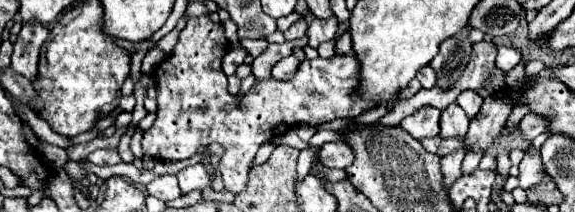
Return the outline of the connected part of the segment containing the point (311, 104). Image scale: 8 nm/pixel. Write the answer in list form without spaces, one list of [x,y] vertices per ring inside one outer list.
[[[191,17],[187,21],[187,27],[179,33],[177,45],[173,47],[171,55],[163,59],[155,69],[155,87],[157,87],[157,119],[149,131],[143,133],[143,153],[151,155],[155,159],[163,161],[181,161],[189,159],[197,153],[201,145],[209,145],[209,141],[217,141],[225,147],[225,155],[221,157],[221,175],[225,181],[225,189],[231,193],[241,193],[247,183],[249,165],[261,147],[261,143],[285,133],[295,123],[309,123],[309,125],[321,125],[333,119],[353,119],[361,113],[375,109],[377,103],[365,103],[365,99],[349,99],[349,91],[357,87],[357,59],[355,55],[333,55],[329,59],[305,59],[295,77],[291,81],[257,81],[253,89],[243,97],[241,105],[237,105],[237,99],[229,95],[227,91],[227,75],[221,69],[221,59],[225,51],[229,49],[229,43],[223,35],[223,27],[213,23],[209,17]]]

